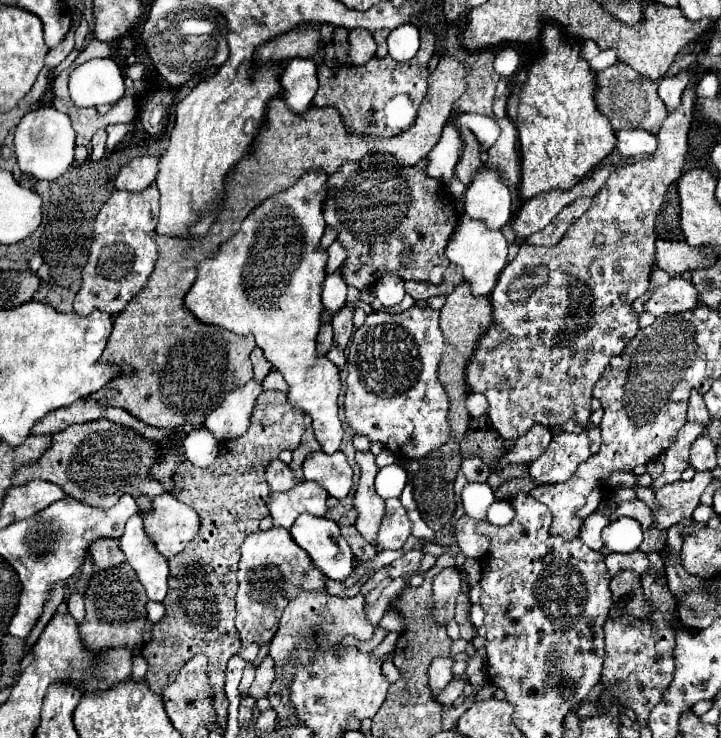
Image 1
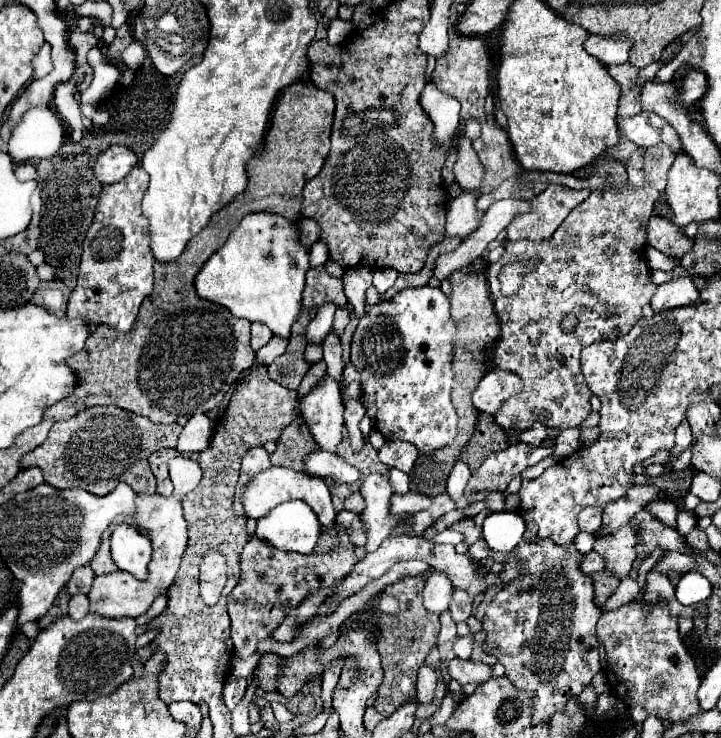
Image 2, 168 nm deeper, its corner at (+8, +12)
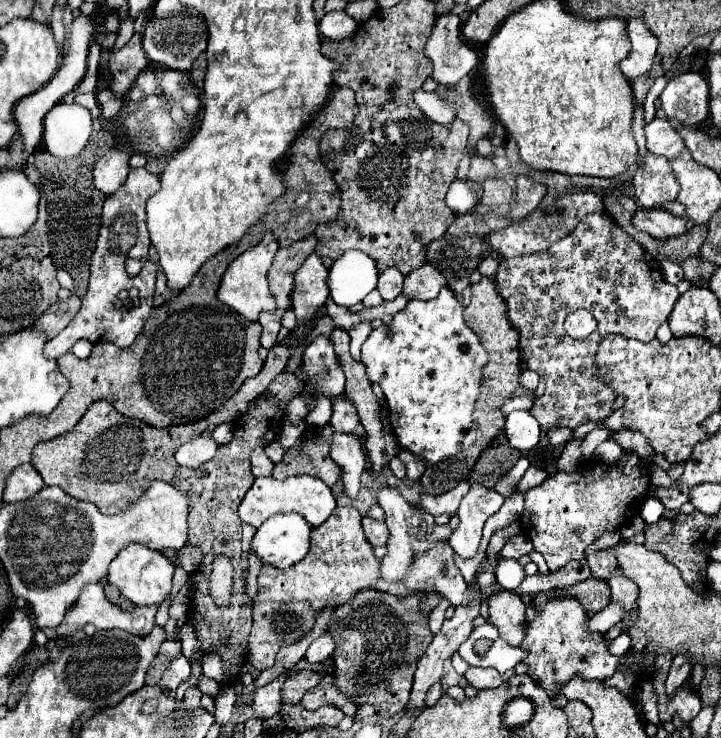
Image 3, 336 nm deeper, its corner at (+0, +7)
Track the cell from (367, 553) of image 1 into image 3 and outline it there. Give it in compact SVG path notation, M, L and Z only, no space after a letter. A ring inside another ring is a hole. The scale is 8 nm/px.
M364 517L364 519L362 519L362 525L364 525L366 539L370 541L372 547L386 545L386 541L388 541L388 527L386 527L384 521L376 521L376 519Z

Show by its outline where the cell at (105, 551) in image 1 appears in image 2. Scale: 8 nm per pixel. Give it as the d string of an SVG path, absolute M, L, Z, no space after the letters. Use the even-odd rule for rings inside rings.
M104 532L102 542L100 542L100 548L98 548L98 552L96 552L96 556L94 556L94 560L92 560L90 566L92 566L92 570L94 570L96 574L108 574L108 572L118 570L116 564L112 562L112 558L110 558L110 550L108 550L108 532Z

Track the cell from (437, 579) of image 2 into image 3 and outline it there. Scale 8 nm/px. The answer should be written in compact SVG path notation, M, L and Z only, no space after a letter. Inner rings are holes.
M442 599L440 601L440 605L432 611L432 615L430 615L430 631L436 635L438 631L440 631L440 627L442 627L442 623L444 623L444 611L448 609L448 599Z

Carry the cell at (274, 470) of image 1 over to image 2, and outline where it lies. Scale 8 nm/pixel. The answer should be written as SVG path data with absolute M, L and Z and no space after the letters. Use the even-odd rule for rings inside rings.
M250 448L250 452L242 458L242 468L240 468L242 474L240 474L240 480L236 486L236 502L233 504L237 516L245 514L244 508L242 508L242 494L244 494L248 480L252 480L252 476L258 476L262 470L266 470L270 466L272 466L270 454L264 448Z

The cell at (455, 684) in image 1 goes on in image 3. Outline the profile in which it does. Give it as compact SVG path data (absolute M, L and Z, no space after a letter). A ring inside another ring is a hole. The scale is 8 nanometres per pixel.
M468 667L466 671L466 681L470 687L474 689L494 689L502 683L506 683L514 673L508 671L508 673L498 673L496 669L480 669L480 667Z

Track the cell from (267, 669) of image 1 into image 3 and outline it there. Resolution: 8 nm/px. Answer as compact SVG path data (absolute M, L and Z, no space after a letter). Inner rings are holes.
M296 671L292 673L286 681L284 681L284 687L282 687L282 701L284 703L298 703L302 701L304 693L308 689L314 689L318 683L320 683L320 673L316 671Z

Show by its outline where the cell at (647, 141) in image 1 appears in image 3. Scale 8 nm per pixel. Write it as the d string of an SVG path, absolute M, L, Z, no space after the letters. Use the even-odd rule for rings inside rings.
M654 119L644 127L648 151L654 155L664 155L668 159L680 155L684 149L684 141L678 135L678 131L666 121L666 119Z

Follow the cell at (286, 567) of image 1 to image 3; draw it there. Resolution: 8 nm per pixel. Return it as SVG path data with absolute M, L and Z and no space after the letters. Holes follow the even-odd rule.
M336 507L324 525L312 529L310 544L308 557L290 569L280 571L270 565L260 569L258 601L252 607L254 623L248 639L248 661L258 671L274 665L282 645L292 645L310 633L320 609L346 605L360 589L374 587L380 579L380 559L364 537L362 515L356 507Z

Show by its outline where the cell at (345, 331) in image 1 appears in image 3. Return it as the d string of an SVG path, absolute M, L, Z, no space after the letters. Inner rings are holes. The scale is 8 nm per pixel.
M338 395L338 397L334 397L332 407L334 407L334 413L332 413L332 419L330 419L332 429L334 429L336 433L358 435L358 433L356 433L356 425L358 425L360 421L358 421L358 413L356 413L352 401L350 401L346 395Z

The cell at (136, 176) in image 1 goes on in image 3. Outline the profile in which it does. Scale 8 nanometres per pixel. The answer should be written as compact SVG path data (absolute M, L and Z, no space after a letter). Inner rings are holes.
M110 149L104 157L98 159L94 167L94 185L100 193L112 195L124 181L130 171L130 155L120 149Z

